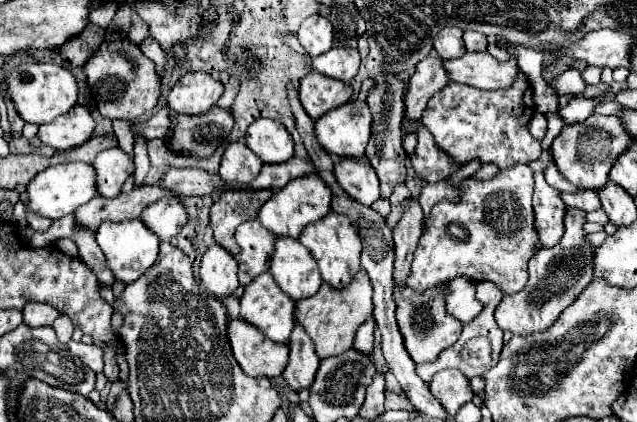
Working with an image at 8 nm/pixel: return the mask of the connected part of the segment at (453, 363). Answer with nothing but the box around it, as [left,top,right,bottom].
[417,300,503,382]

